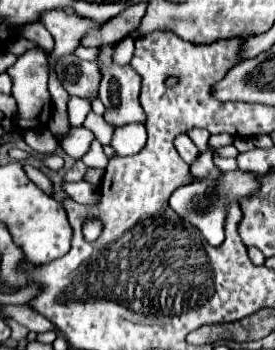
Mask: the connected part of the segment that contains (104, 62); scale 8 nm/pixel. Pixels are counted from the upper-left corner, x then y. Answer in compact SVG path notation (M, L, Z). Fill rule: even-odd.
M101 44L97 54L97 64L101 68L101 88L99 98L107 106L105 120L115 128L145 120L141 104L137 100L141 90L141 76L131 68L131 64L117 64L113 60L117 44Z

